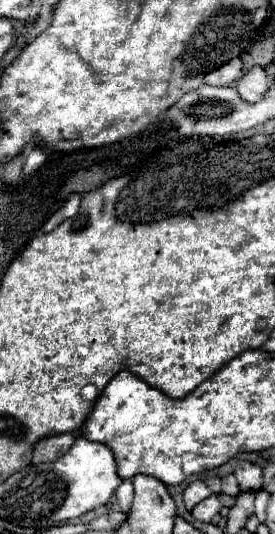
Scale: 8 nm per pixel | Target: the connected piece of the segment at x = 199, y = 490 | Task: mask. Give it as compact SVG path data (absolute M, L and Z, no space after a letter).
M196 480L184 490L184 504L186 504L188 510L192 510L198 502L208 498L210 494L212 494L212 490L206 486L206 482L204 480Z

